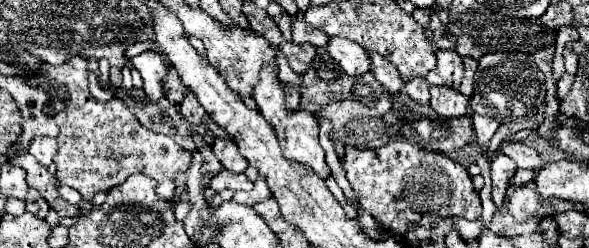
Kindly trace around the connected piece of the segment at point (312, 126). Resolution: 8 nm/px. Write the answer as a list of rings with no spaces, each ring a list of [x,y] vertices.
[[[264,66],[262,68],[262,78],[256,84],[256,88],[254,88],[254,100],[258,102],[260,112],[266,118],[266,122],[274,128],[284,156],[290,162],[298,162],[298,164],[310,168],[322,180],[330,178],[332,172],[330,172],[330,168],[328,168],[328,164],[324,160],[324,150],[322,150],[322,146],[318,142],[318,122],[316,122],[316,118],[312,114],[304,112],[304,110],[288,112],[288,108],[284,108],[284,90],[282,90],[282,84],[278,82],[272,66]]]

